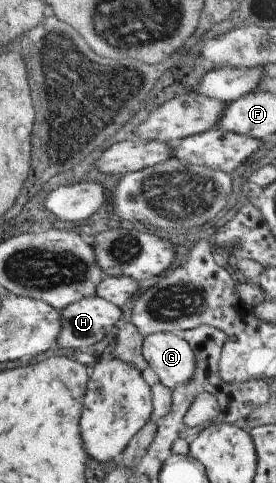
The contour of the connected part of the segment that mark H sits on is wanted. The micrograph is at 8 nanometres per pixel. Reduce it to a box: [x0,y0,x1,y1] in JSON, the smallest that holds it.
[57,295,121,351]

